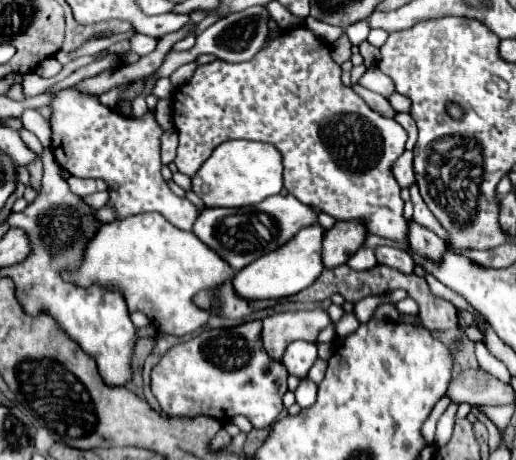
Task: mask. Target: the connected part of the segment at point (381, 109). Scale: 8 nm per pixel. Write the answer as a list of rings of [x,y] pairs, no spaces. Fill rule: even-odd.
[[[352,85],[352,89],[364,99],[364,103],[366,103],[372,111],[376,111],[376,113],[380,113],[380,115],[384,115],[384,117],[392,117],[392,115],[396,113],[396,111],[390,107],[388,99],[384,99],[382,95],[378,95],[378,93],[374,93],[374,91],[368,91],[368,89],[360,87],[360,85]]]

